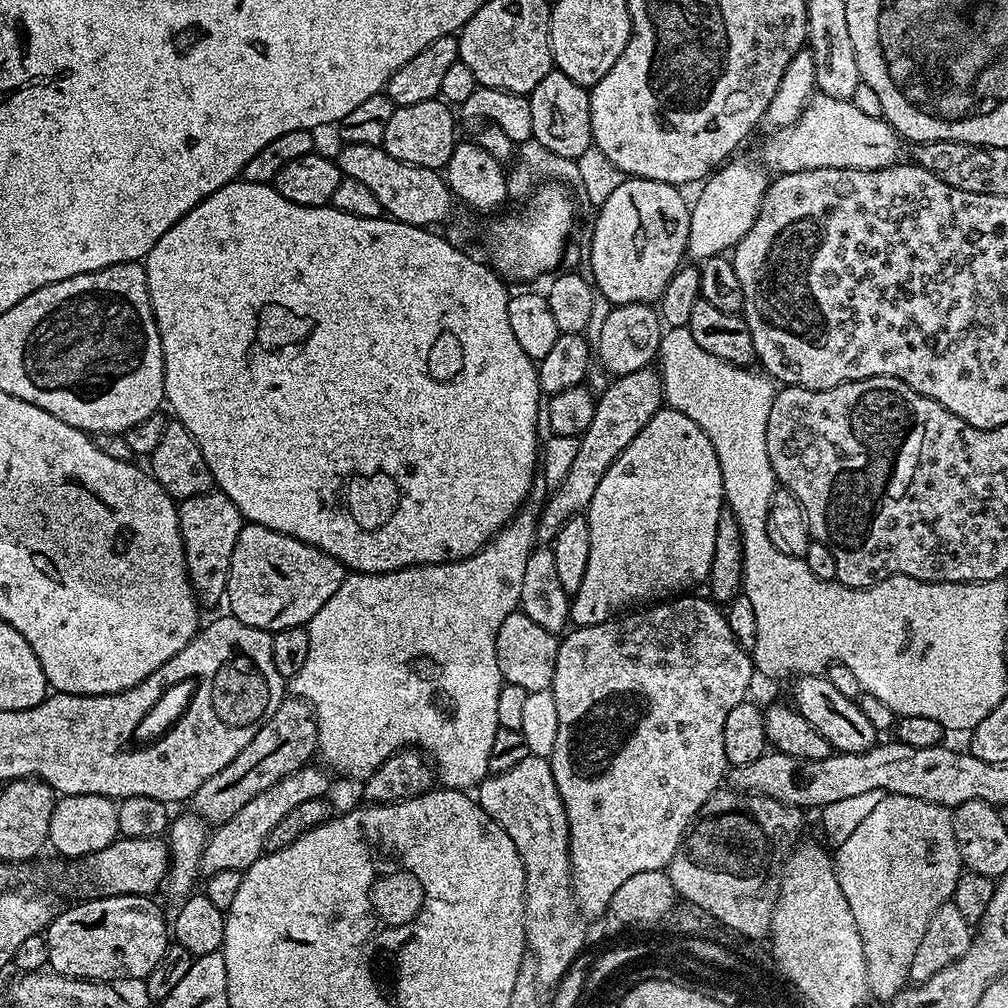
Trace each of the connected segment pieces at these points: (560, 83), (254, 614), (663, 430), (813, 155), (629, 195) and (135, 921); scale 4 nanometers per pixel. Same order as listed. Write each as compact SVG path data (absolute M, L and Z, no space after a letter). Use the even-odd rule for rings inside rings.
M558 70L548 72L528 96L530 114L534 118L533 137L554 154L577 161L593 145L588 94L589 89L574 82L574 78L566 78L566 74Z
M245 523L238 534L238 542L234 542L234 554L230 558L230 574L226 593L227 611L246 626L254 626L263 632L277 632L287 628L299 628L322 610L322 606L330 599L330 594L342 586L346 569L340 561L330 554L318 550L313 544L302 542L298 538L290 538L278 530L270 530L261 524Z
M667 406L661 408L658 414L654 414L654 418L650 418L650 422L646 422L646 426L642 426L642 430L636 435L634 442L630 442L630 446L626 446L626 450L622 450L622 454L618 454L618 458L614 458L610 470L606 470L606 474L602 474L602 482L598 482L598 490L594 490L594 498L590 498L586 513L592 526L590 558L586 562L586 578L582 578L582 586L578 586L578 590L571 593L570 596L571 623L578 628L594 626L598 622L606 622L621 615L625 610L632 610L637 606L647 605L649 602L664 602L669 598L675 598L695 589L692 588L695 584L703 585L712 569L714 538L718 534L718 522L725 508L722 470L718 466L718 454L714 454L714 446L710 442L710 438L706 438L706 434L702 434L698 422L686 418L686 414Z
M813 95L798 119L777 127L773 132L776 133L764 144L763 163L776 174L823 168L878 170L901 159L902 140L896 129L883 118L862 114L851 100Z
M626 178L610 198L607 198L605 204L598 208L586 264L592 269L591 283L595 291L605 296L609 304L655 305L662 292L666 290L666 282L670 282L670 278L674 278L674 274L682 266L688 251L690 204L689 201L684 201L684 196L680 192L683 191L674 184Z
M116 895L91 897L81 901L53 917L45 929L44 937L50 953L48 965L60 976L94 980L99 983L117 983L116 980L147 979L158 962L162 960L170 943L170 924L161 910L149 896Z

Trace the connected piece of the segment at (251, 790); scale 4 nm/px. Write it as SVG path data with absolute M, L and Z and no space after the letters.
M286 698L270 714L266 726L246 742L246 746L214 778L206 778L202 786L190 797L191 811L208 821L209 825L215 826L222 822L230 822L250 798L262 794L269 786L274 786L286 774L294 774L294 770L305 767L311 756L317 755L316 750L316 717L312 714L312 707L304 700Z

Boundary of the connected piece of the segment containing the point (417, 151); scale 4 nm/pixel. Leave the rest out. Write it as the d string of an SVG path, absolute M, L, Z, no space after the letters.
M427 100L414 102L414 106L402 106L390 114L390 122L386 125L383 147L390 158L398 158L398 162L410 162L414 166L423 168L443 169L450 162L450 154L455 150L458 137L456 137L456 120L452 117L453 109L443 100Z

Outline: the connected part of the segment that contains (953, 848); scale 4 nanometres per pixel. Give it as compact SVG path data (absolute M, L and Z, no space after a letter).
M885 794L882 802L874 806L872 813L860 823L854 834L850 834L850 838L835 849L834 863L838 886L842 886L846 902L850 902L854 922L858 922L858 934L862 934L868 991L884 1002L891 1001L909 983L910 962L914 962L914 953L922 942L922 934L926 934L926 926L930 926L934 912L951 901L958 878L962 875L952 812L941 804Z

